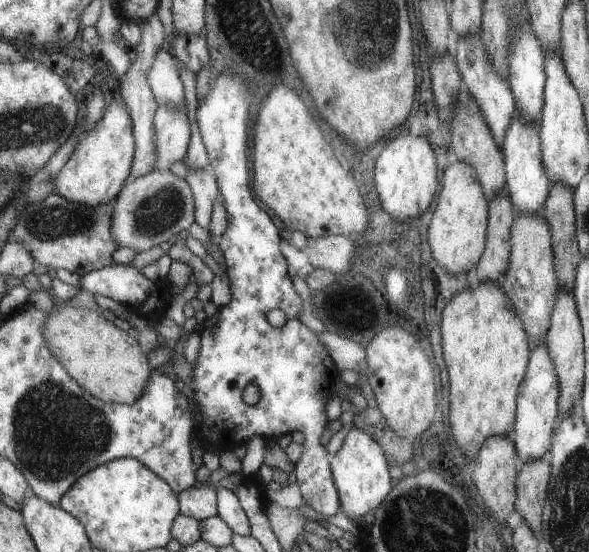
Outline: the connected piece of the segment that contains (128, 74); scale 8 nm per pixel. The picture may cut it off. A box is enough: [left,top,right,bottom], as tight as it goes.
[119,16,163,185]

